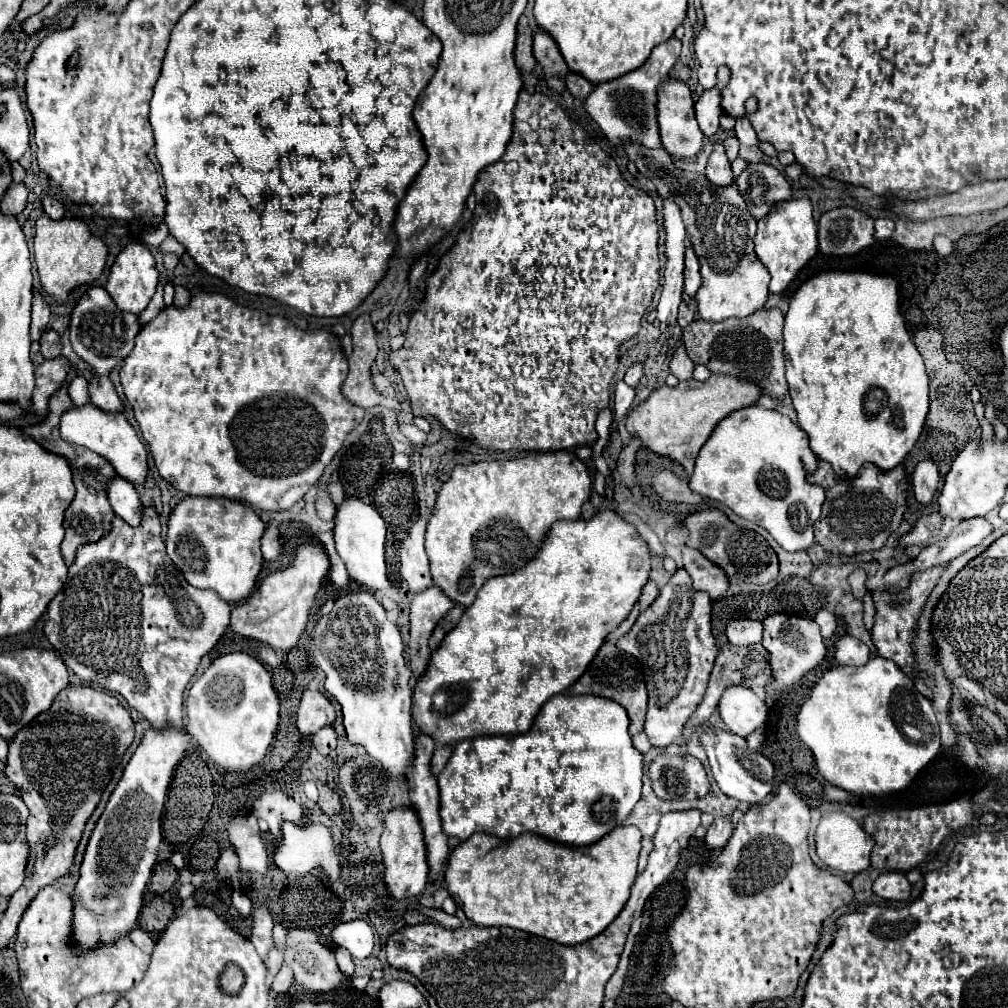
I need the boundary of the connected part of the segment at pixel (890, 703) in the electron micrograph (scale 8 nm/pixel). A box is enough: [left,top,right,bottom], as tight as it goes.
[796,656,940,796]

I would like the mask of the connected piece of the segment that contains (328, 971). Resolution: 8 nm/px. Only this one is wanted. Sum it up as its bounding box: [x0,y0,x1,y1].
[272,923,342,992]

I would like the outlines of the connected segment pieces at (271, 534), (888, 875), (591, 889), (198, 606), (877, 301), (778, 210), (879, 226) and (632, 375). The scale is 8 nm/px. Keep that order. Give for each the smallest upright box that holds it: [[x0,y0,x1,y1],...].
[[261,524,281,561],[872,872,912,902],[444,826,642,946],[44,506,232,730],[784,270,928,476],[754,198,818,294],[874,218,894,240],[624,364,644,388]]

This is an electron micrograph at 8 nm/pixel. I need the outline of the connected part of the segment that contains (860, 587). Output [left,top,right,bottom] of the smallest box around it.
[848,568,868,598]

